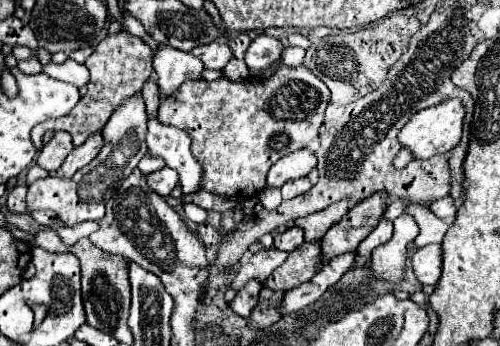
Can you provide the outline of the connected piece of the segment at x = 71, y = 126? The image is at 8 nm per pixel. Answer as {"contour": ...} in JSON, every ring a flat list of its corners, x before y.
{"contour":[[119,32,119,34,107,36,103,42,99,42,99,46,93,50,93,54,85,60,85,66,91,72,91,80,87,84,87,94,79,100,79,104,67,116,41,122,31,130,31,140,33,140,35,148,41,148,43,136,47,130,51,130,51,126,53,126,53,132,59,132,59,130,69,132,75,146,79,146,79,138,89,138,93,132,101,130,105,126,105,122,109,120,109,116,113,114,113,110,121,104,121,100,139,92,141,86,145,84,145,80,151,76,151,72,153,72,151,58,153,58,151,48,147,44,143,44,139,38,131,36,129,32]]}

